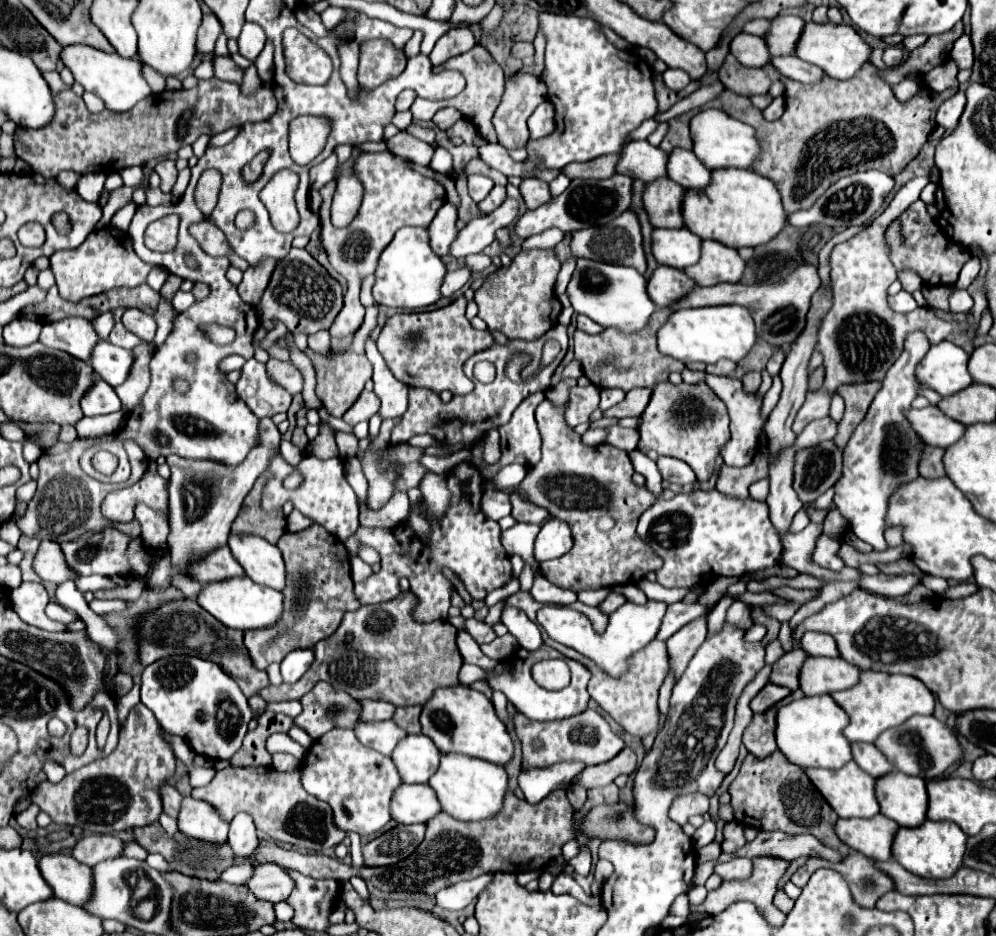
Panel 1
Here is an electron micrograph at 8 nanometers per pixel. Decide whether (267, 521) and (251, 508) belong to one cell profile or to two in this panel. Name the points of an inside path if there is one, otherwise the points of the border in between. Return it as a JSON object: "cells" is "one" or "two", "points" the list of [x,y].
{"cells":"one","points":[[259,515]]}

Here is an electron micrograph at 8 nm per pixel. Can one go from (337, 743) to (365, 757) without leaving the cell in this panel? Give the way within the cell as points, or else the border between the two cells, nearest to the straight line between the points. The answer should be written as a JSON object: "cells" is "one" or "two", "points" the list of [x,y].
{"cells":"one","points":[[349,750]]}

